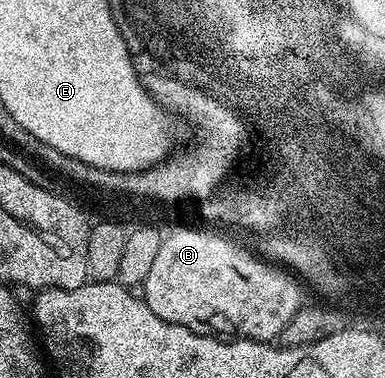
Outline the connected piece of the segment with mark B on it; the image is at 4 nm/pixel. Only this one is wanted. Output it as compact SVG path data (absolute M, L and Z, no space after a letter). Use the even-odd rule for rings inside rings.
M175 229L171 234L164 236L160 243L160 251L157 253L157 259L153 262L153 267L149 270L149 275L142 283L143 300L147 302L149 311L153 311L153 315L157 315L161 319L165 319L174 325L183 325L186 329L191 329L195 333L205 333L214 335L220 339L246 339L249 341L261 341L271 343L278 338L286 324L293 319L294 315L304 304L304 290L301 288L300 282L287 269L282 268L270 261L263 260L252 252L250 248L242 249L239 245L234 245L227 237L222 237L219 233L206 233L203 229Z

